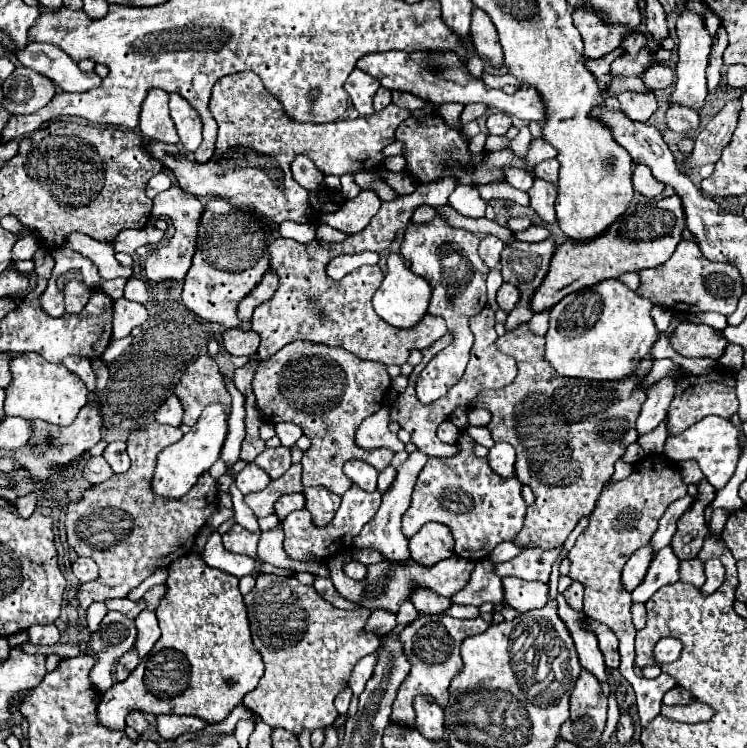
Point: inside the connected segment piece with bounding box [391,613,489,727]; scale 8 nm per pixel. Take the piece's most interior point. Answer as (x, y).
(432, 642)

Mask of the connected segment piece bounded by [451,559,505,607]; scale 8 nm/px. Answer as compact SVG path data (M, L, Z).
M483 559L475 565L469 583L451 597L453 603L459 605L475 605L481 607L483 603L493 603L493 605L503 605L503 585L501 577L493 573L493 563L489 559Z

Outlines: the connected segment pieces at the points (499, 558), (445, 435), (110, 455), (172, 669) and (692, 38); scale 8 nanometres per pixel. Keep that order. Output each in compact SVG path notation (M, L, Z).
M512 542L500 543L493 549L490 559L495 563L502 563L512 559L521 552L521 549Z
M443 421L437 429L437 437L447 443L447 445L455 445L455 437L459 435L459 429L451 423L451 421Z
M123 441L109 443L103 451L103 457L113 467L115 473L123 473L123 471L129 469L129 455L125 453L125 443Z
M197 553L175 559L167 571L167 593L163 601L159 601L159 607L155 611L161 627L161 637L155 643L155 649L151 651L151 655L141 659L141 663L131 671L125 681L115 683L99 699L97 721L107 729L123 731L127 715L135 709L153 715L193 715L209 723L219 723L233 711L233 707L241 703L245 693L257 687L259 679L263 677L265 667L261 655L255 651L251 641L247 609L243 603L243 595L237 587L239 579L221 569L205 565L203 557Z
M683 11L679 15L679 21L677 21L677 67L675 67L675 73L677 73L677 81L675 81L675 89L673 93L669 95L667 103L669 105L683 105L683 107L689 107L693 111L699 111L703 109L705 105L705 97L707 97L707 79L705 79L705 69L707 69L707 57L709 57L709 51L711 51L711 37L705 29L705 23L699 15L695 13L687 13Z

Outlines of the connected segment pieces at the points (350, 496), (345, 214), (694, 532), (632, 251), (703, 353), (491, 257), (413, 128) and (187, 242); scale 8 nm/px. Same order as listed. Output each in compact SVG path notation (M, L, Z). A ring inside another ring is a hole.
M353 485L343 497L341 497L341 507L339 511L335 513L333 521L327 525L327 527L321 527L317 529L313 523L311 523L311 515L307 509L301 509L301 511L293 511L287 516L287 519L282 521L282 527L284 530L284 549L287 551L287 555L291 555L293 559L297 561L309 561L311 557L313 559L327 559L329 555L333 555L335 551L343 549L347 543L349 543L349 549L353 545L353 537L359 535L361 527L373 519L373 515L377 513L379 509L379 503L381 503L381 495L379 491L375 493L367 493L363 489L359 489L357 485Z
M361 189L359 195L351 201L345 201L337 213L323 215L323 223L349 235L355 235L371 221L371 217L379 211L379 207L381 199L377 197L377 193L373 189Z
M703 479L699 483L697 499L687 509L687 513L683 513L683 517L677 521L677 533L673 535L671 549L681 561L697 557L697 553L699 553L699 549L703 545L703 539L707 537L709 527L705 523L703 511L713 501L713 497L715 497L713 485L707 479Z
M677 195L651 203L631 205L627 213L623 213L623 217L619 217L619 221L607 227L607 231L601 233L599 237L591 241L569 239L555 249L547 279L543 279L539 289L535 289L535 293L531 295L529 301L531 311L533 313L549 311L569 293L593 287L599 281L619 277L627 271L641 271L665 263L673 255L677 243L681 241L683 229L685 229L685 213Z
M679 323L669 337L671 347L683 357L711 357L719 359L727 347L727 341L715 333L709 325Z
M485 235L479 243L479 257L493 269L499 263L501 249L503 249L501 239L497 239L495 235Z
M467 105L461 113L459 125L451 127L445 123L435 111L423 119L417 119L411 115L399 129L395 131L395 141L403 143L403 157L407 161L407 173L417 181L417 183L431 183L437 181L439 177L455 177L457 185L487 185L487 183L499 183L505 181L503 169L507 165L519 165L519 169L531 173L533 165L555 157L555 149L545 143L543 139L531 139L527 155L519 157L511 149L501 149L501 151L481 151L481 153L471 153L468 149L467 137L463 135L463 129L469 121L477 119L485 111L485 105Z
M177 185L159 193L153 199L153 215L155 217L171 217L171 223L175 227L175 235L165 247L157 247L151 255L147 255L145 275L149 281L161 283L161 281L183 281L185 279L185 275L191 267L191 259L195 255L195 245L197 245L195 241L197 241L197 231L199 231L199 221L201 221L203 209L205 207L197 197L191 197L189 193L185 193Z

